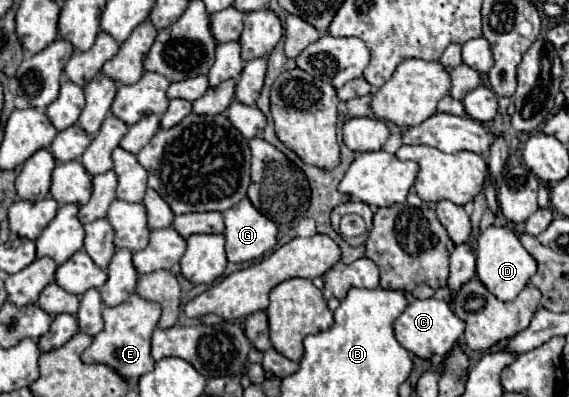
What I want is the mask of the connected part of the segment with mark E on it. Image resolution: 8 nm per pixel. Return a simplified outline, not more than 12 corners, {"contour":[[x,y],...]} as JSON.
{"contour":[[137,293],[103,307],[105,327],[83,351],[129,381],[155,365],[161,305]]}

